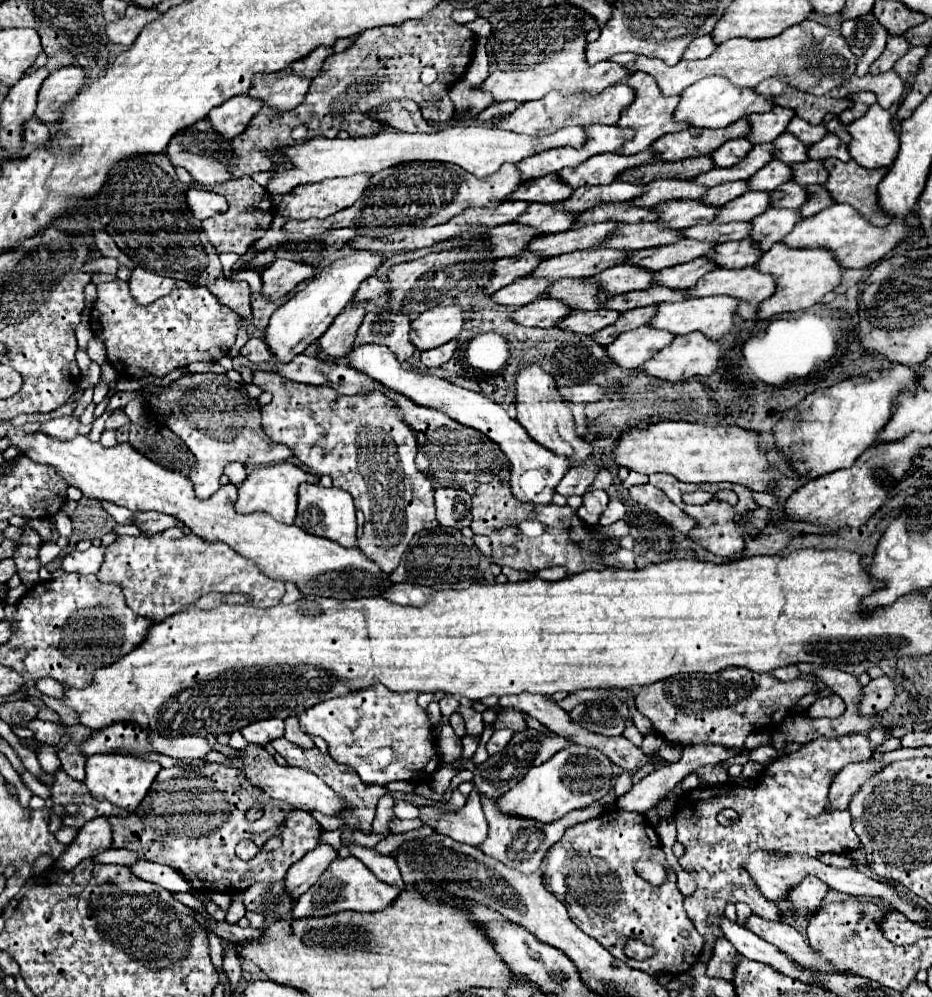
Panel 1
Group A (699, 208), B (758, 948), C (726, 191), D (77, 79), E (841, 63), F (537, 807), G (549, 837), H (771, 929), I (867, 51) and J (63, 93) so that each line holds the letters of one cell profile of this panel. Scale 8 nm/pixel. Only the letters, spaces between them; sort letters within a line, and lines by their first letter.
A
B
C
D J
E
F
G
H
I

